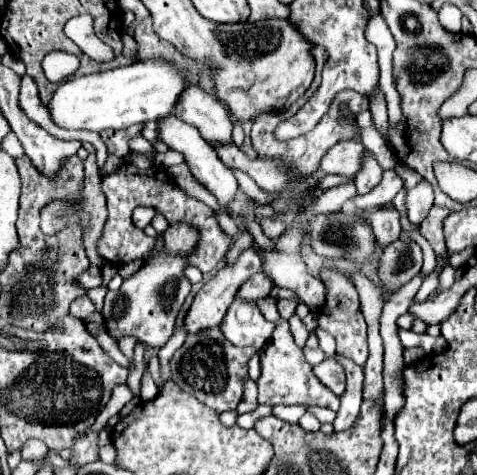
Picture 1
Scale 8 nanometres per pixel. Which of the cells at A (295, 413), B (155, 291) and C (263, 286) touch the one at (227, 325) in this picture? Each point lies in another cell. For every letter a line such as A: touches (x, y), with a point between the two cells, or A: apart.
A: apart
B: apart
C: touches (245, 300)

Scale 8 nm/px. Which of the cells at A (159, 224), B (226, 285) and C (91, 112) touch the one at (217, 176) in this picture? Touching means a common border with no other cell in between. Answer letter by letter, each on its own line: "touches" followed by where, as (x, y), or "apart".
A: apart
B: apart
C: touches (164, 116)

